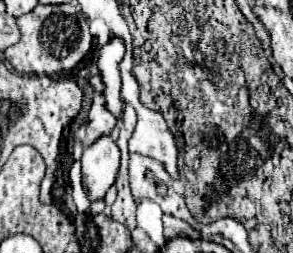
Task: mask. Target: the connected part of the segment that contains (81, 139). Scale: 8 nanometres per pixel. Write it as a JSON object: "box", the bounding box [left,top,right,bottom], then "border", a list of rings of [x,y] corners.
{"box":[73,103,116,161],"border":[[[94,103],[88,113],[88,121],[82,123],[80,129],[73,134],[73,159],[76,161],[81,159],[86,147],[90,147],[96,139],[108,135],[114,127],[116,127],[116,117],[112,113],[108,113],[108,109],[104,109],[102,103]]]}

